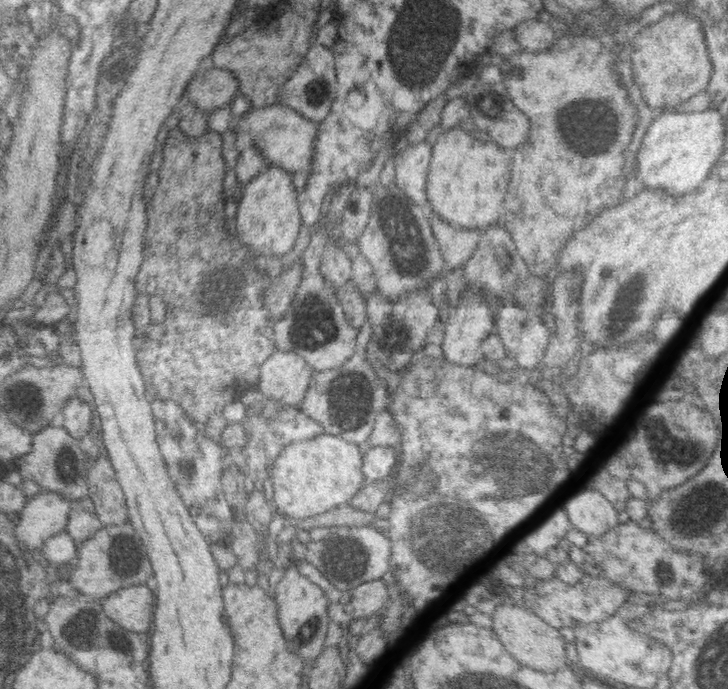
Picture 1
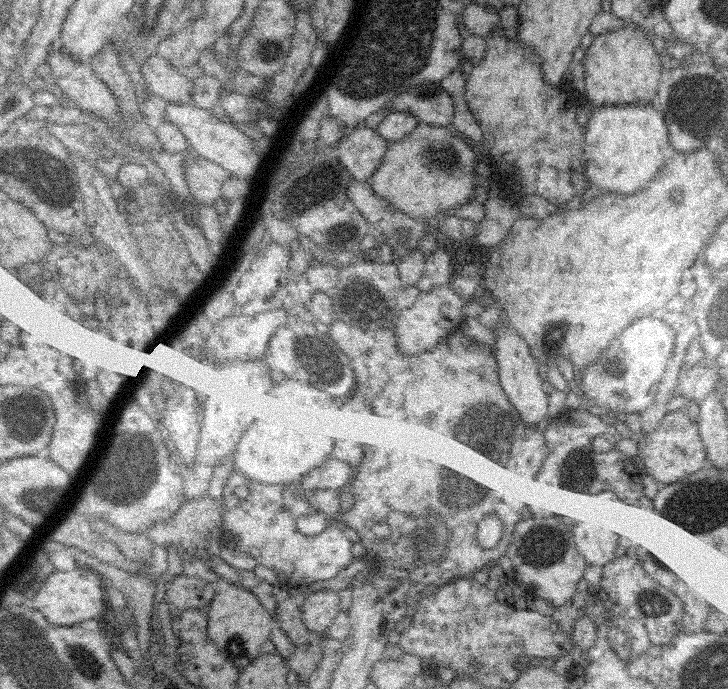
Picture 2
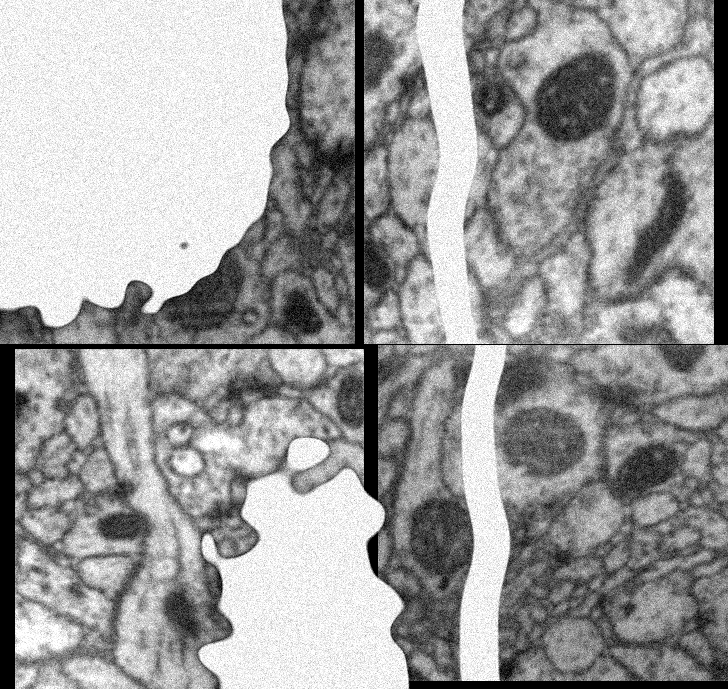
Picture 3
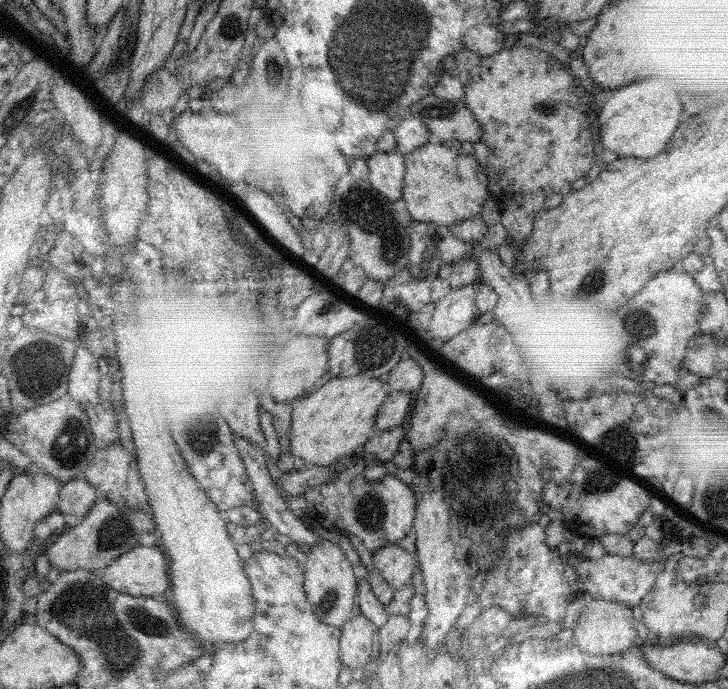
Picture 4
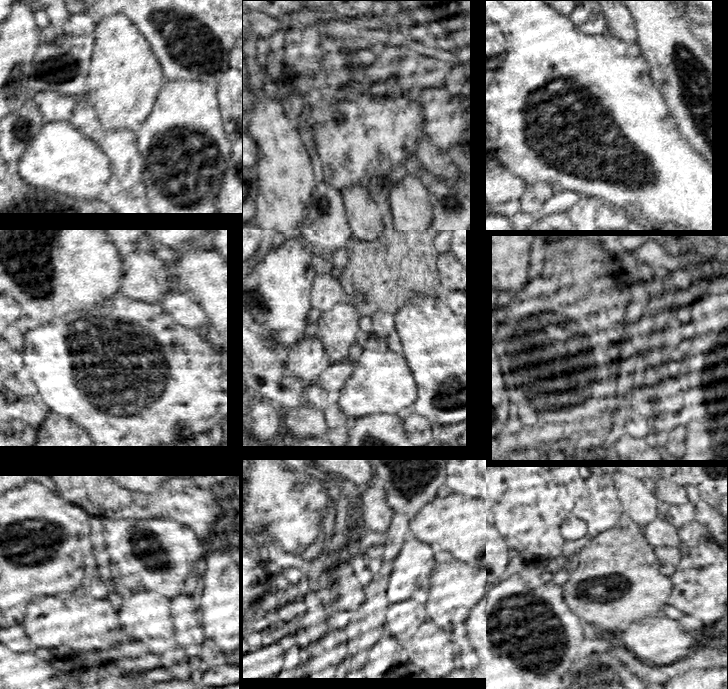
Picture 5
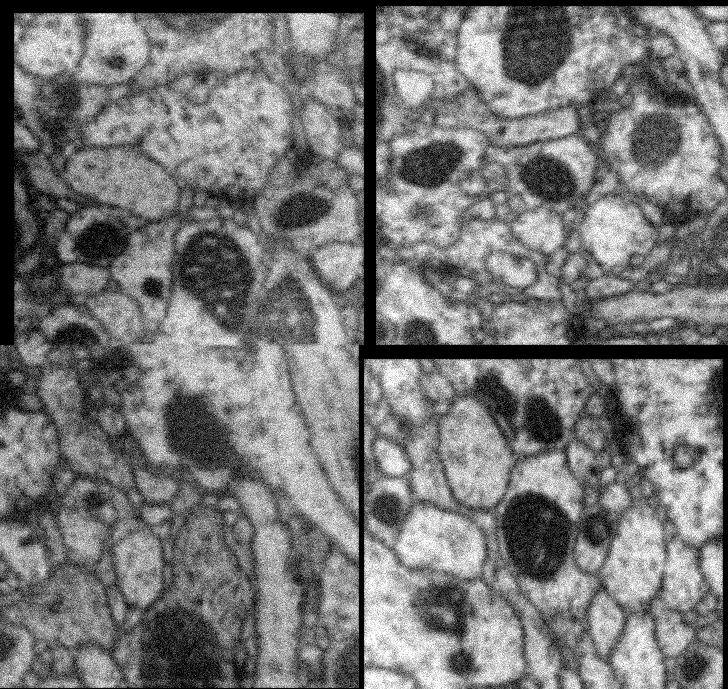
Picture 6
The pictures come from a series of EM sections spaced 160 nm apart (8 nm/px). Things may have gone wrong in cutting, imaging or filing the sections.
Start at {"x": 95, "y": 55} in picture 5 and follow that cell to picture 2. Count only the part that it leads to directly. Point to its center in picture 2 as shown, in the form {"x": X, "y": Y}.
{"x": 623, "y": 65}

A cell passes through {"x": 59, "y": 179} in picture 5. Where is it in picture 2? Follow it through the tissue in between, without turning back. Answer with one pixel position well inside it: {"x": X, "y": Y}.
{"x": 624, "y": 148}

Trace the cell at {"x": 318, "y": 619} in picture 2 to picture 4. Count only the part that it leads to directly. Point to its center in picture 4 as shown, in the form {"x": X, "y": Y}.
{"x": 396, "y": 566}

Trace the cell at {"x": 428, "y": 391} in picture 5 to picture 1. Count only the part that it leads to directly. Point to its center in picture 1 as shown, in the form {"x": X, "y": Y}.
{"x": 286, "y": 377}

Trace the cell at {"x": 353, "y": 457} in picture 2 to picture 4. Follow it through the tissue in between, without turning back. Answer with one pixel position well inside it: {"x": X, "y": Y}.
{"x": 407, "y": 375}

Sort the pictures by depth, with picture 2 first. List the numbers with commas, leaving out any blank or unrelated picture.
2, 4, 1, 3, 6, 5

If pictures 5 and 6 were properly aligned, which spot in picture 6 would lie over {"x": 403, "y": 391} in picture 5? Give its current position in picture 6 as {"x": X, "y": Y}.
{"x": 54, "y": 54}

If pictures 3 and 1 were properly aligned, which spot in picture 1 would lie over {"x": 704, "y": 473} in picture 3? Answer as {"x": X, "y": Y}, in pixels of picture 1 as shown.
{"x": 636, "y": 465}

